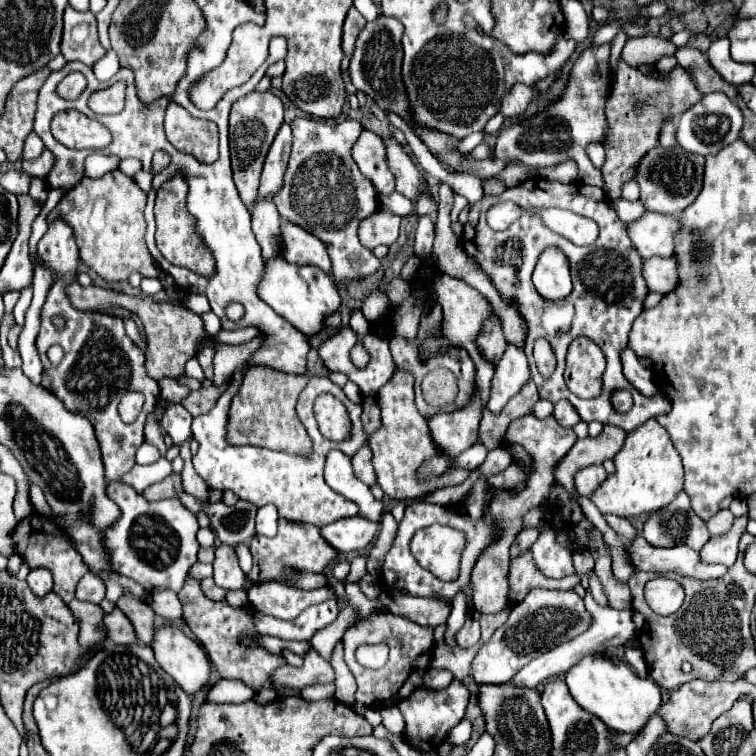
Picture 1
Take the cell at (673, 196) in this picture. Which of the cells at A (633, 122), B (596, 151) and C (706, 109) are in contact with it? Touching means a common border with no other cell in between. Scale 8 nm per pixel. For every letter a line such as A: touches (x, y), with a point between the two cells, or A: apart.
A: touches (640, 160)
B: apart
C: touches (690, 152)

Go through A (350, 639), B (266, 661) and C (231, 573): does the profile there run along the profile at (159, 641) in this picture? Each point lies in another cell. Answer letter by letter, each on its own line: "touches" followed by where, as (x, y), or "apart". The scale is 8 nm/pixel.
A: apart
B: touches (203, 650)
C: apart

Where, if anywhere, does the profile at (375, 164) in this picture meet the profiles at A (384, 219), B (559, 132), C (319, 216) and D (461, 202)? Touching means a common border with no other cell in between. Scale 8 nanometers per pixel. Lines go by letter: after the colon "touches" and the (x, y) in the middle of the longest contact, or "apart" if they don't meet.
A: apart
B: apart
C: touches (358, 166)
D: apart

